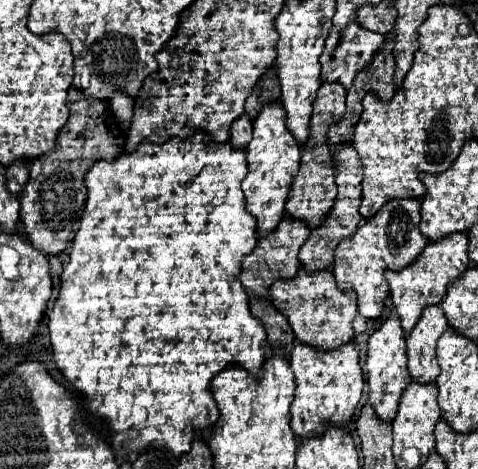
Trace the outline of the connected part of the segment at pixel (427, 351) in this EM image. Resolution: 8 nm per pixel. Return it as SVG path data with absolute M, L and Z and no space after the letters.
M428 306L408 336L408 372L414 382L432 384L438 376L436 342L448 330L440 306Z

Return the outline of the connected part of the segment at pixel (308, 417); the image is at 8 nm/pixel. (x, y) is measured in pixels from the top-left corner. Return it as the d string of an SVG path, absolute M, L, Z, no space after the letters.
M348 342L334 352L318 352L304 344L296 344L290 356L290 368L296 382L296 394L290 408L290 428L300 440L324 434L328 426L344 426L354 416L364 392L364 376L354 342Z

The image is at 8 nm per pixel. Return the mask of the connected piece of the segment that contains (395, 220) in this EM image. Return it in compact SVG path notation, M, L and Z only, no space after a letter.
M392 200L386 202L384 208L370 218L366 224L358 226L356 234L342 240L336 248L334 260L334 278L342 292L352 290L358 296L358 312L376 320L384 312L384 302L388 298L388 288L384 280L386 270L404 270L412 264L424 250L426 238L418 230L420 224L420 200Z

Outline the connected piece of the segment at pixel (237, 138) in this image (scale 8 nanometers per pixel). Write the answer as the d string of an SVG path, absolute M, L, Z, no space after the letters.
M240 116L240 120L236 124L232 124L232 134L230 134L230 144L236 150L244 150L248 146L248 142L252 140L252 122L244 116Z

